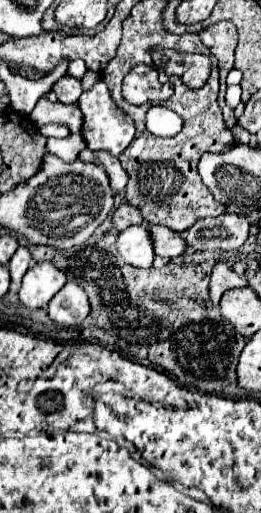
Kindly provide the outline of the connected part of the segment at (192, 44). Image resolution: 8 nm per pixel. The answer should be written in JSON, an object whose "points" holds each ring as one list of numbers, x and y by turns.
{"points":[[186,33,186,35,180,35,178,39,178,51,192,51,192,53,202,53,202,55,209,55,208,49,202,45,198,35,192,35,192,33]]}

